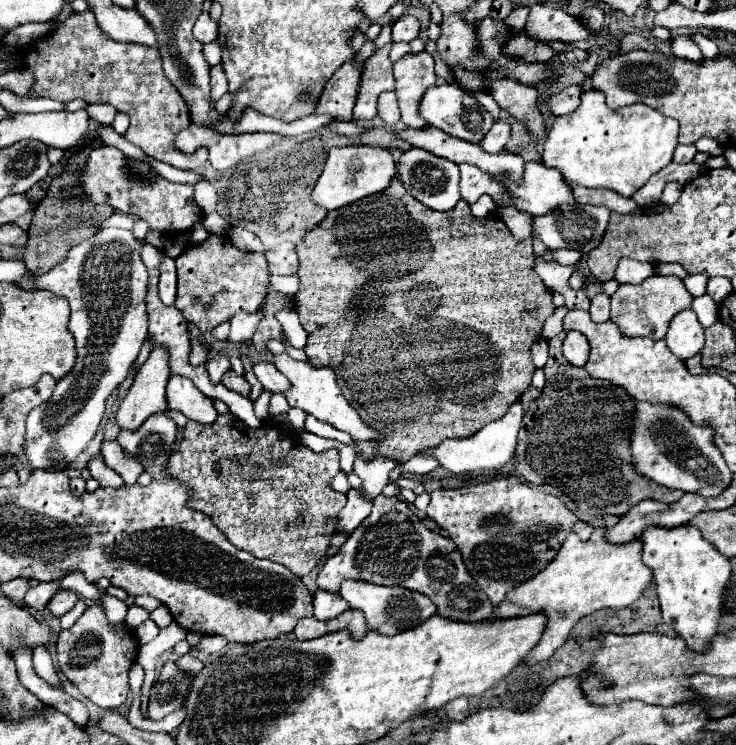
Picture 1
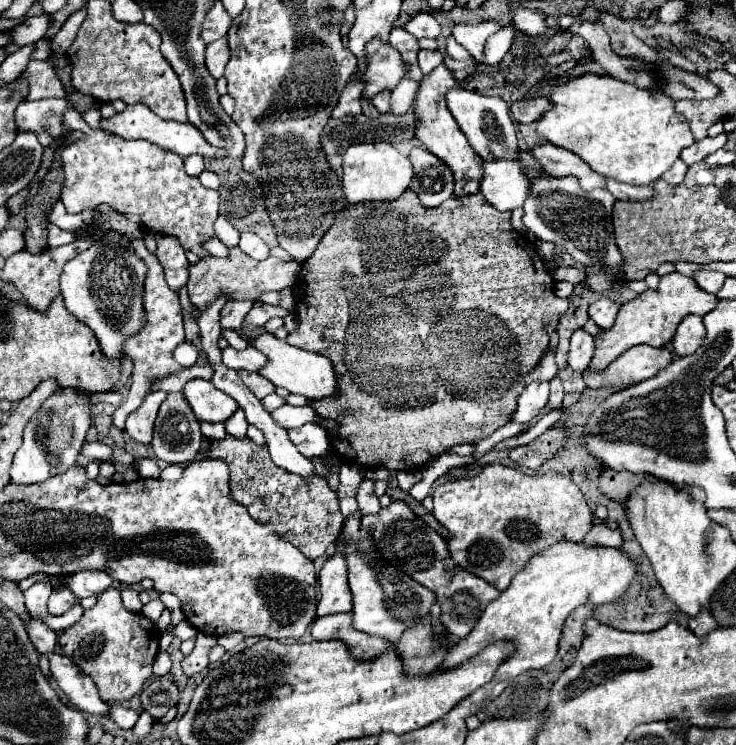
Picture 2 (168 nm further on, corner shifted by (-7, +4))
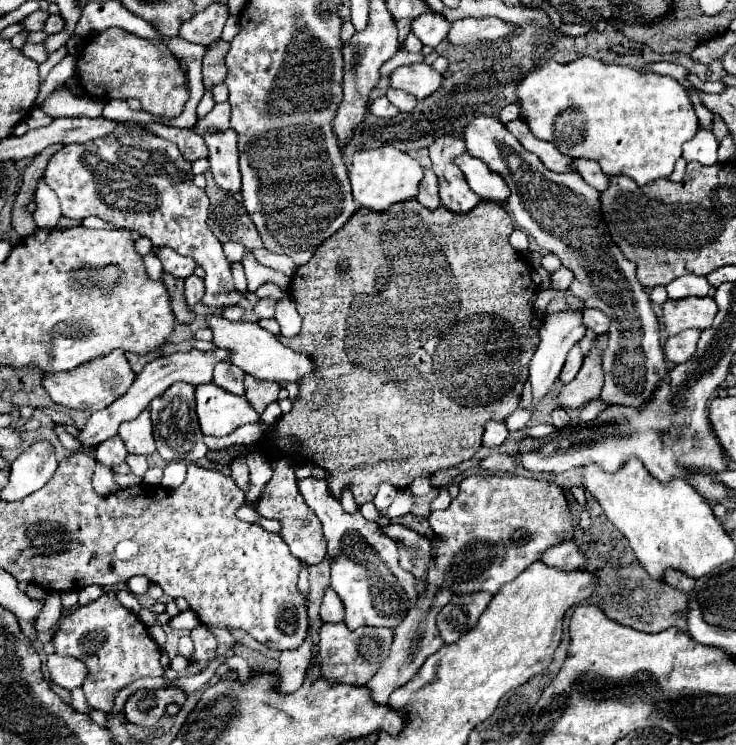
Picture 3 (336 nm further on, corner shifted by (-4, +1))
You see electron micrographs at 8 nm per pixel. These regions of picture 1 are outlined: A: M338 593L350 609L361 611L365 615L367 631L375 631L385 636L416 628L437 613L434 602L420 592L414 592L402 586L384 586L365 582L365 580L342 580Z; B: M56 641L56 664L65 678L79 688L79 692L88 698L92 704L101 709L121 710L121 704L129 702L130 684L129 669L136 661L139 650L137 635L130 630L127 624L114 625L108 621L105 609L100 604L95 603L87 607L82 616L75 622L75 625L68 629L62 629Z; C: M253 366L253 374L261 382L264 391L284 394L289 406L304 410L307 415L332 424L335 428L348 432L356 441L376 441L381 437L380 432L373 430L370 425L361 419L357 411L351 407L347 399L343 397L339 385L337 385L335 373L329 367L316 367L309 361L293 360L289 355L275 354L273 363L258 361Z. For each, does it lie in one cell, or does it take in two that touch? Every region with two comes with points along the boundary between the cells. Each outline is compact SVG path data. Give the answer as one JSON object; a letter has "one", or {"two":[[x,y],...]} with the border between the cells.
{"A":"one","B":"one","C":{"two":[[272,364],[289,382],[284,391],[285,394]]}}

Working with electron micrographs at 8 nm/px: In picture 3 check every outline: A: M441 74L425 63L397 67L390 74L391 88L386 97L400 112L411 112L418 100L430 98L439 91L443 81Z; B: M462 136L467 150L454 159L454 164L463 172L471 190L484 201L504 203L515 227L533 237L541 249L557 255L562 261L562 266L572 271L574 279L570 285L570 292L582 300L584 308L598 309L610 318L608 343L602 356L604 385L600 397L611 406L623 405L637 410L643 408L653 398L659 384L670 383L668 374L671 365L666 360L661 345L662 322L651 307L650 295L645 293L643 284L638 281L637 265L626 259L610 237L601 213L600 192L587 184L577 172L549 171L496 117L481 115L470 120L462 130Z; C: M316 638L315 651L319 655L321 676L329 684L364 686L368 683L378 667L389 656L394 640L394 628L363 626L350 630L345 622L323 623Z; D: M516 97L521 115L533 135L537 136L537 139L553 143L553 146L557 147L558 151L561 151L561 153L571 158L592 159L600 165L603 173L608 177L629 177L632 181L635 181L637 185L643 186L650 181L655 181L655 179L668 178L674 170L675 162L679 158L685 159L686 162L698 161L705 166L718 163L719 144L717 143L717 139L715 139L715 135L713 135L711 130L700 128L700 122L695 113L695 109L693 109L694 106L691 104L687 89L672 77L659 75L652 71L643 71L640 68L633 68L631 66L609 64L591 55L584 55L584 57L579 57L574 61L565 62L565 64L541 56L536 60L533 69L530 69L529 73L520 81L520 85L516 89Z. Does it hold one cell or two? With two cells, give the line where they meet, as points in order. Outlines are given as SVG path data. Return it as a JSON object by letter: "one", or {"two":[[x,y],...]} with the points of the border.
{"A":{"two":[[391,88],[402,89],[412,94],[417,100]]},"B":{"two":[[466,152],[476,156],[491,171],[497,173],[502,178],[509,192],[505,203]]},"C":"one","D":{"two":[[700,128],[682,145],[682,157]]}}

